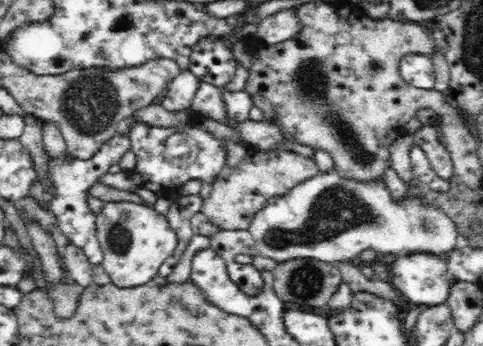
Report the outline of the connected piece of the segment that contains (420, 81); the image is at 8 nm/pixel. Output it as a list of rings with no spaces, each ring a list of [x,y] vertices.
[[[422,52],[404,55],[400,59],[399,71],[402,78],[416,88],[430,90],[435,85],[432,59]]]

